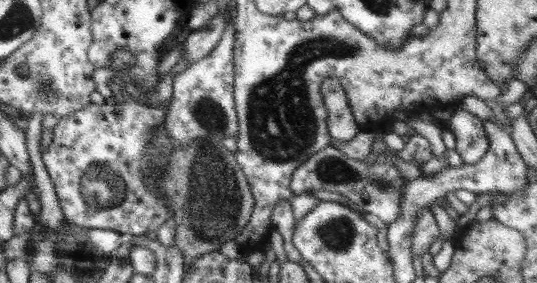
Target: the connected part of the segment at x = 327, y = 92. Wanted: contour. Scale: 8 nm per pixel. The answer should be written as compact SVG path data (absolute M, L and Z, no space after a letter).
M325 78L320 85L323 104L327 108L328 134L340 142L352 140L359 132L360 126L353 117L353 111L347 103L347 93L337 78Z

